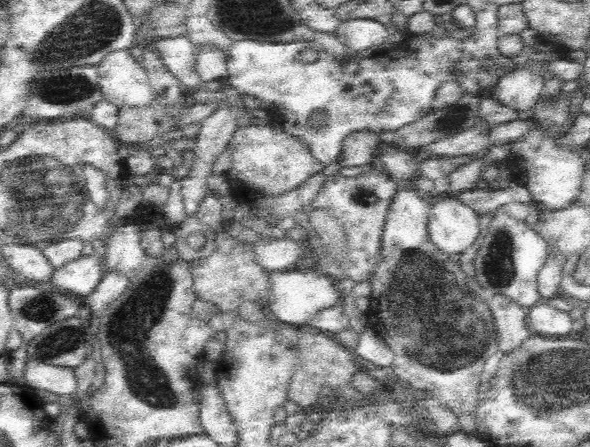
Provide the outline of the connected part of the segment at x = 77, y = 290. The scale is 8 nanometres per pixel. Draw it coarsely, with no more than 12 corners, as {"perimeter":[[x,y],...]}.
{"perimeter":[[82,255],[50,283],[84,301],[102,283],[102,257]]}

